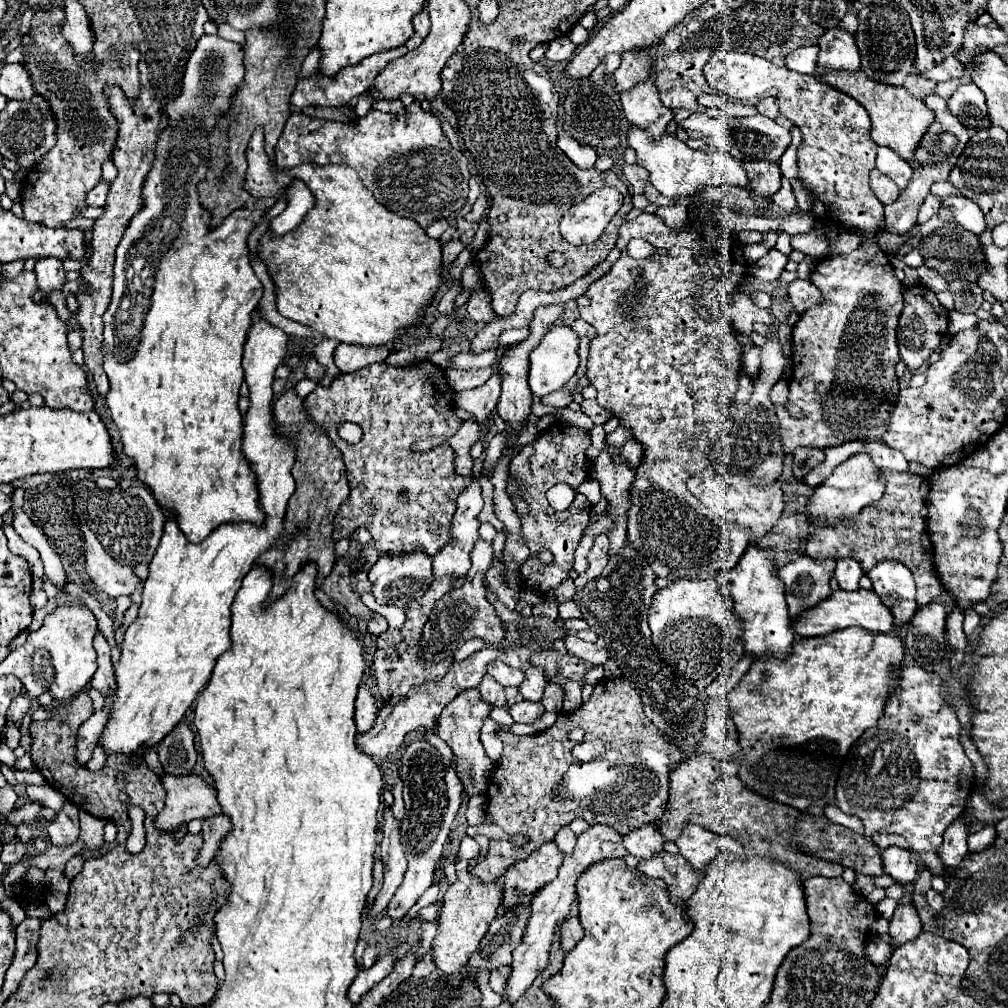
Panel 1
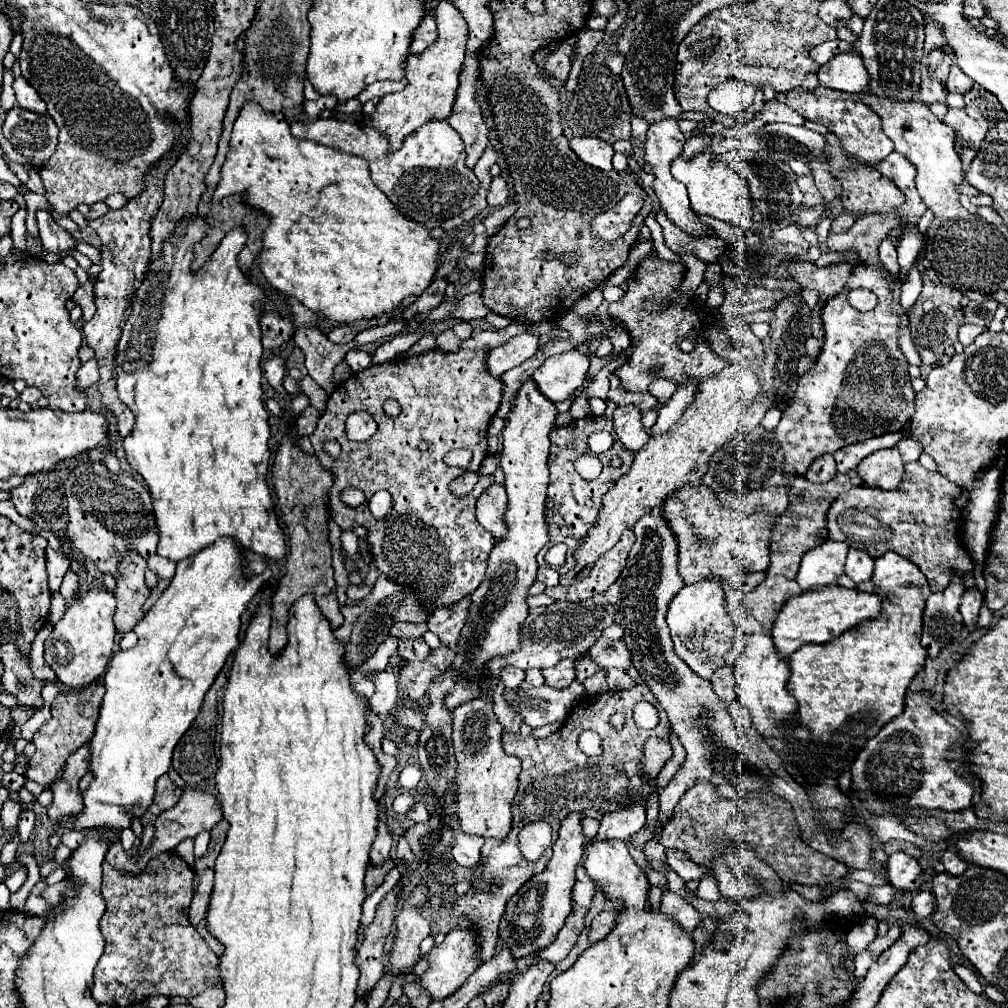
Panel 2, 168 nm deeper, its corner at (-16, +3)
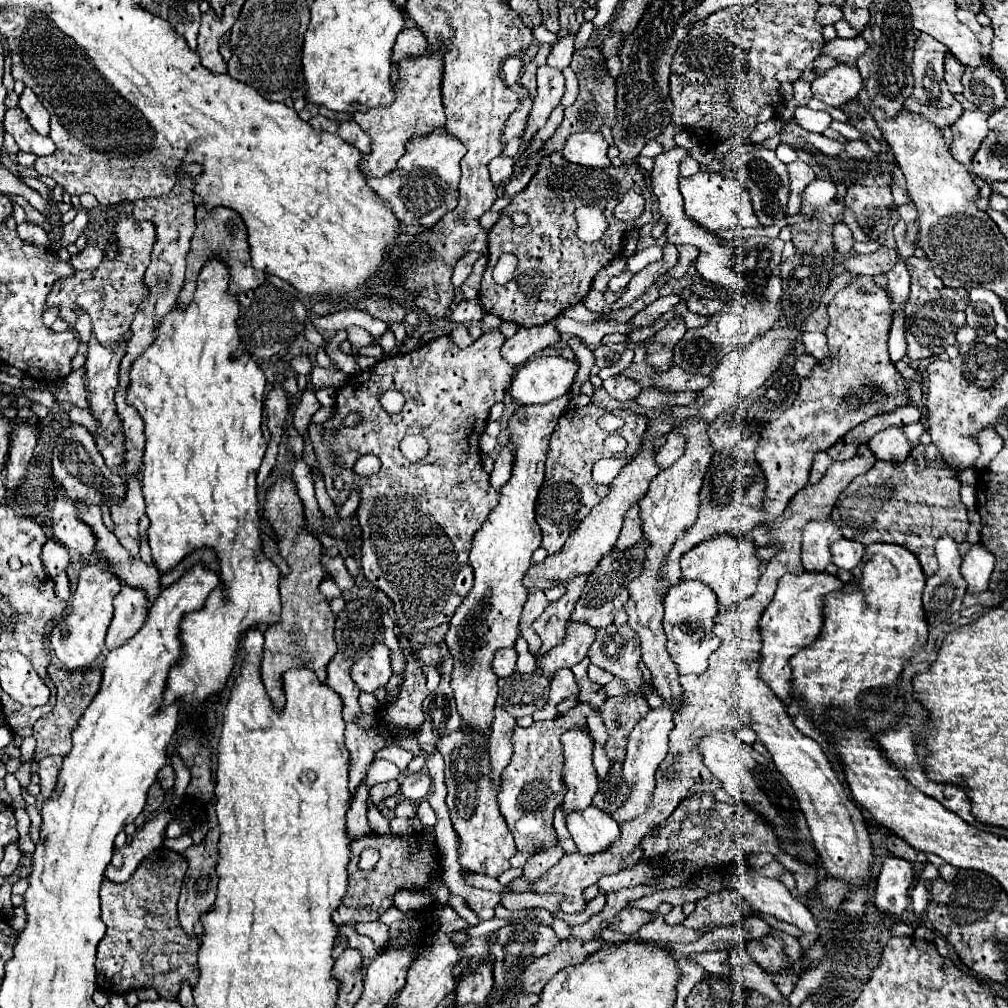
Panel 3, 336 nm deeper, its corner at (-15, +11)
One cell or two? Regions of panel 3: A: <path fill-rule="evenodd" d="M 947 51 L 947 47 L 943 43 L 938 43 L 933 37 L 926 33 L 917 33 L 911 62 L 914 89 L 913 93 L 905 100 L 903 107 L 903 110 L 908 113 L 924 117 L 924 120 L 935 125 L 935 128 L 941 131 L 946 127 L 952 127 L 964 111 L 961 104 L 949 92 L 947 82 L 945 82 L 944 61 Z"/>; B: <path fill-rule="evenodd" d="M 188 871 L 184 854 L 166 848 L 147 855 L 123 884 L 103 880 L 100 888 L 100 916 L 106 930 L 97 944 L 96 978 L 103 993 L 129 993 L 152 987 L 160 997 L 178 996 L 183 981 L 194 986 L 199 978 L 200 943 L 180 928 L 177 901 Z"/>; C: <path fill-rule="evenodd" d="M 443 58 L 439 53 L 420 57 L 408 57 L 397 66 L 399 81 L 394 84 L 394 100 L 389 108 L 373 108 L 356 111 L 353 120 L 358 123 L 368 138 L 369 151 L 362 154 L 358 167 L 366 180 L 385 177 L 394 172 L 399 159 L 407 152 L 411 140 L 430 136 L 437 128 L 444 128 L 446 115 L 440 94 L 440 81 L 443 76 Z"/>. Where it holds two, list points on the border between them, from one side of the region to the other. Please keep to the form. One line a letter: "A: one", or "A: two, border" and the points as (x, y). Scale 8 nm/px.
A: one
B: one
C: one

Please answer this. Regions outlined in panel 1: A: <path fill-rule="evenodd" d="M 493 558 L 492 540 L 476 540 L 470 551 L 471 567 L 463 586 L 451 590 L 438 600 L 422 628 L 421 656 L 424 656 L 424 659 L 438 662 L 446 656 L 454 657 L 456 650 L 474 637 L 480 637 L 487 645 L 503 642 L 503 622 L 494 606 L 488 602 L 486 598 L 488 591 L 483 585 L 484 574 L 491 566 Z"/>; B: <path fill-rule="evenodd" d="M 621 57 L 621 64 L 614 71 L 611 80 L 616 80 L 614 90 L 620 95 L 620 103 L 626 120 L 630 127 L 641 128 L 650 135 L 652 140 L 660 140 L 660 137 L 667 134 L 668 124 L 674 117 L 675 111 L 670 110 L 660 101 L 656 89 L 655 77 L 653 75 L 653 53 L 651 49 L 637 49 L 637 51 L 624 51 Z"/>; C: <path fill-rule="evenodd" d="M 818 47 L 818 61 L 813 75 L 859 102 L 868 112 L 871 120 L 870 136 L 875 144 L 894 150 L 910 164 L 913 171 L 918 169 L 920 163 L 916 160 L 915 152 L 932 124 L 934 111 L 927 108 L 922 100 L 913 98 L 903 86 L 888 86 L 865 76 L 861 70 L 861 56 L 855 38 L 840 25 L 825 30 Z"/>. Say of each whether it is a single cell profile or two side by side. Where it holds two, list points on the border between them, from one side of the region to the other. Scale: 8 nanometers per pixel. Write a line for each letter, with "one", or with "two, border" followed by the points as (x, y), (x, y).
A: one
B: two, border (653, 76), (636, 84), (619, 93)
C: two, border (860, 70), (830, 71), (821, 79)

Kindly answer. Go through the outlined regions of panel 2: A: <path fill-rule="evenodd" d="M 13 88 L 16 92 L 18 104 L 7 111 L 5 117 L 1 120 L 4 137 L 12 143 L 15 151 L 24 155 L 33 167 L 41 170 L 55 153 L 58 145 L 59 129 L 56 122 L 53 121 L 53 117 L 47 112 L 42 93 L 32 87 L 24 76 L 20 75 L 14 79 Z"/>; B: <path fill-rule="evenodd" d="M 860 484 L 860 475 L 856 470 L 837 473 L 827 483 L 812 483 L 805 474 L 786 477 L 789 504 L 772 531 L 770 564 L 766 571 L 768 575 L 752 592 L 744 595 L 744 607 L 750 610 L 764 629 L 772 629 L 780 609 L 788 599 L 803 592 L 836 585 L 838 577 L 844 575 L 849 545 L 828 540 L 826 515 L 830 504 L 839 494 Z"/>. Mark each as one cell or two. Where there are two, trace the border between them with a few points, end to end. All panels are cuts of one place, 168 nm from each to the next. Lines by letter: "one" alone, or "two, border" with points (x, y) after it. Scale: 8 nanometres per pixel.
A: two, border (17, 106), (36, 112), (46, 112)
B: two, border (827, 540), (810, 548), (801, 557), (794, 580), (803, 591)

